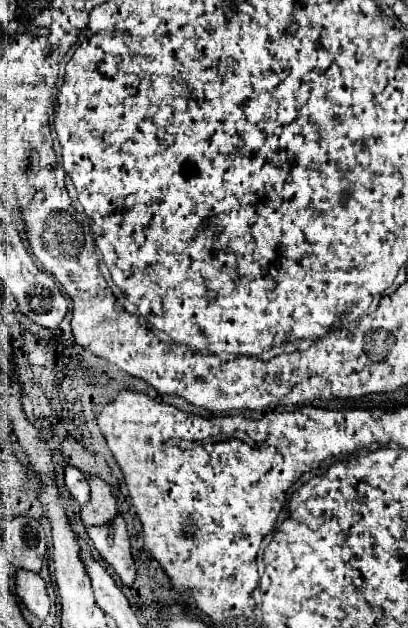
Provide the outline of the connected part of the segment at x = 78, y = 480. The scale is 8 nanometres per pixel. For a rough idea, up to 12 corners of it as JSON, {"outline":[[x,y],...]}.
{"outline":[[68,465],[66,487],[80,505],[88,503],[90,487],[80,469]]}

